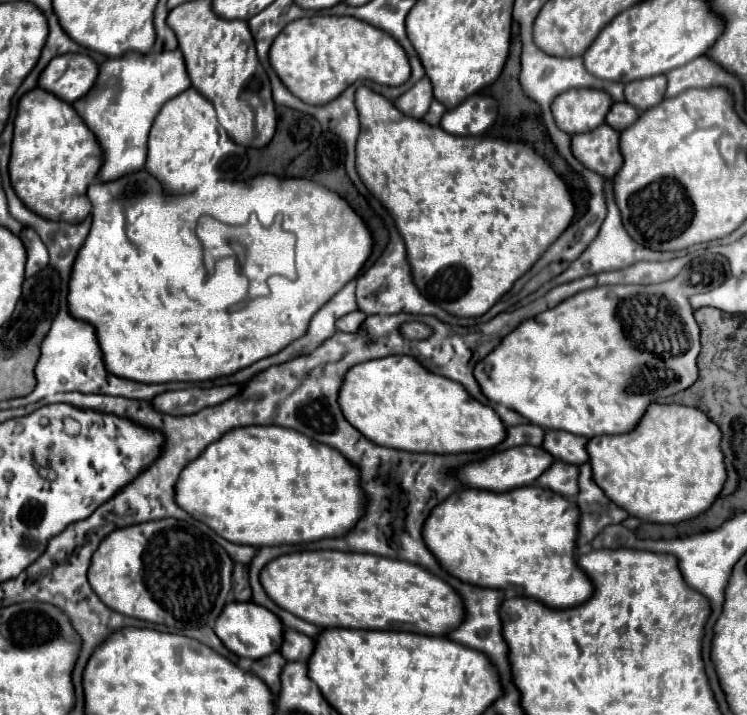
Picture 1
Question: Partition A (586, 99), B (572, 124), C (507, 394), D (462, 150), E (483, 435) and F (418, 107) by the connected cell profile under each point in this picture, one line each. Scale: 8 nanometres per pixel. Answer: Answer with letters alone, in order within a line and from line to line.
A B
C
D
E
F

